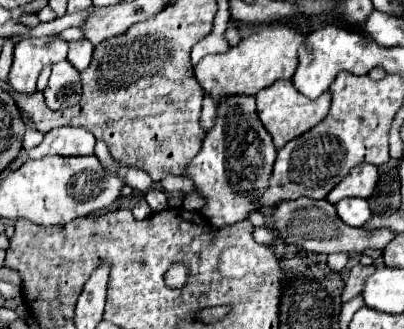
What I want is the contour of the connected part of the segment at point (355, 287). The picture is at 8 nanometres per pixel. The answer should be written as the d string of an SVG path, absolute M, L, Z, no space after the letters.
M356 265L356 267L350 271L348 279L346 279L346 289L344 289L342 301L348 301L348 299L352 299L354 295L360 295L360 293L362 293L362 289L364 289L366 279L368 279L374 271L376 271L376 267L374 267L374 265L370 265L370 267Z

